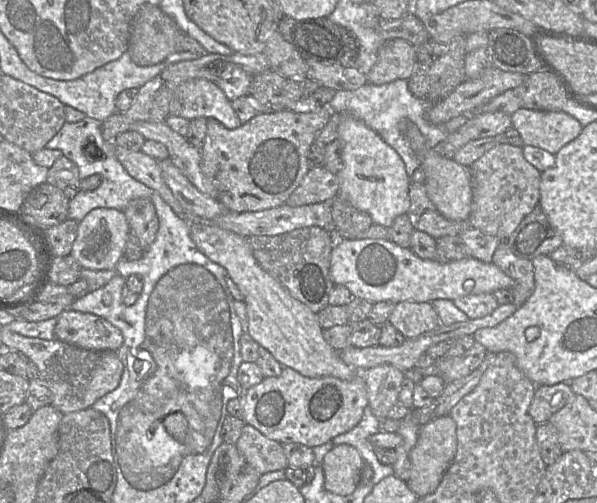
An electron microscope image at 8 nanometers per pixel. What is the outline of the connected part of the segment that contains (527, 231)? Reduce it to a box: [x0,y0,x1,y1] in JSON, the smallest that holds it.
[506,204,563,260]

